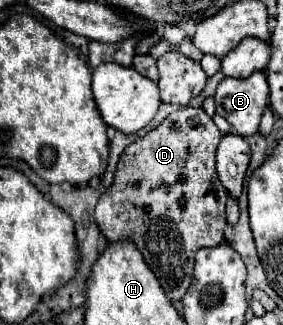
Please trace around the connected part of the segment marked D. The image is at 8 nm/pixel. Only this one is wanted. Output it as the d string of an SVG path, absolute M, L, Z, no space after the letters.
M186 106L182 110L172 112L160 126L150 130L146 136L136 138L130 146L124 148L118 160L114 182L96 204L94 218L102 234L110 242L130 238L142 252L144 260L148 262L172 302L182 302L192 282L196 250L224 242L226 188L222 188L214 166L214 152L218 140L220 130L214 126L212 118L202 108Z

